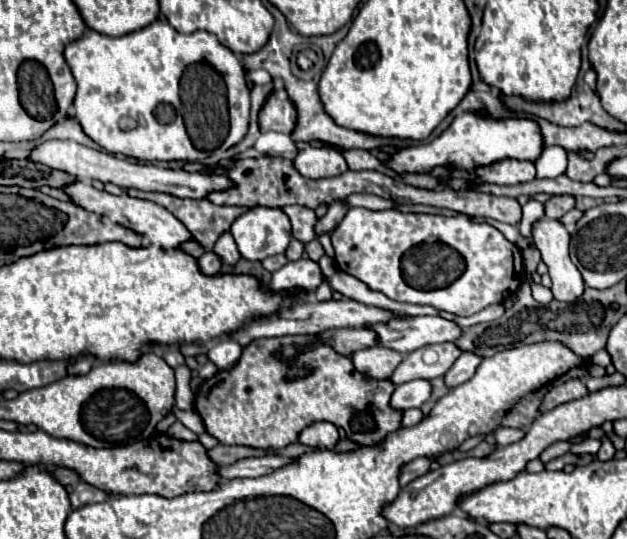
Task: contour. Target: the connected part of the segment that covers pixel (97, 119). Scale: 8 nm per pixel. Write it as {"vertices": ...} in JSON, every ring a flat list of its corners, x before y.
{"vertices":[[165,17,121,37,85,29,81,39,65,47,65,61,77,81,74,117,83,131,107,153,121,153,141,161,197,161,211,155,225,139,233,145,247,133,249,87,245,83,245,71,237,55,207,31,195,31,183,37]]}

